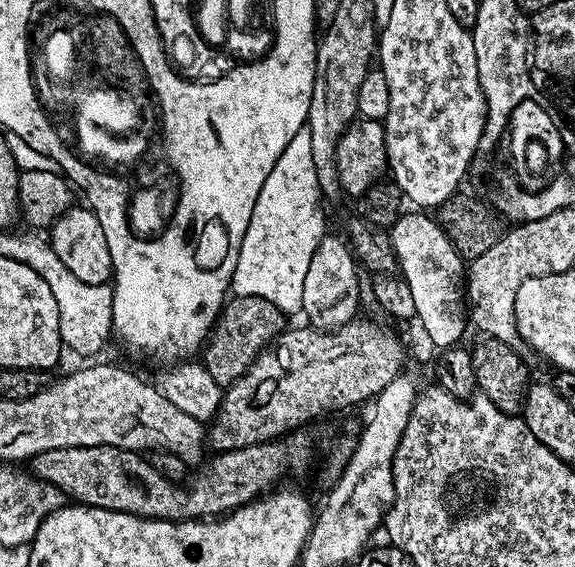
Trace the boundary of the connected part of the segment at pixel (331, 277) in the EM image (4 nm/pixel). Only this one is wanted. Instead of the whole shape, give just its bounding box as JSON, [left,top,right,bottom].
[301,236,360,330]

